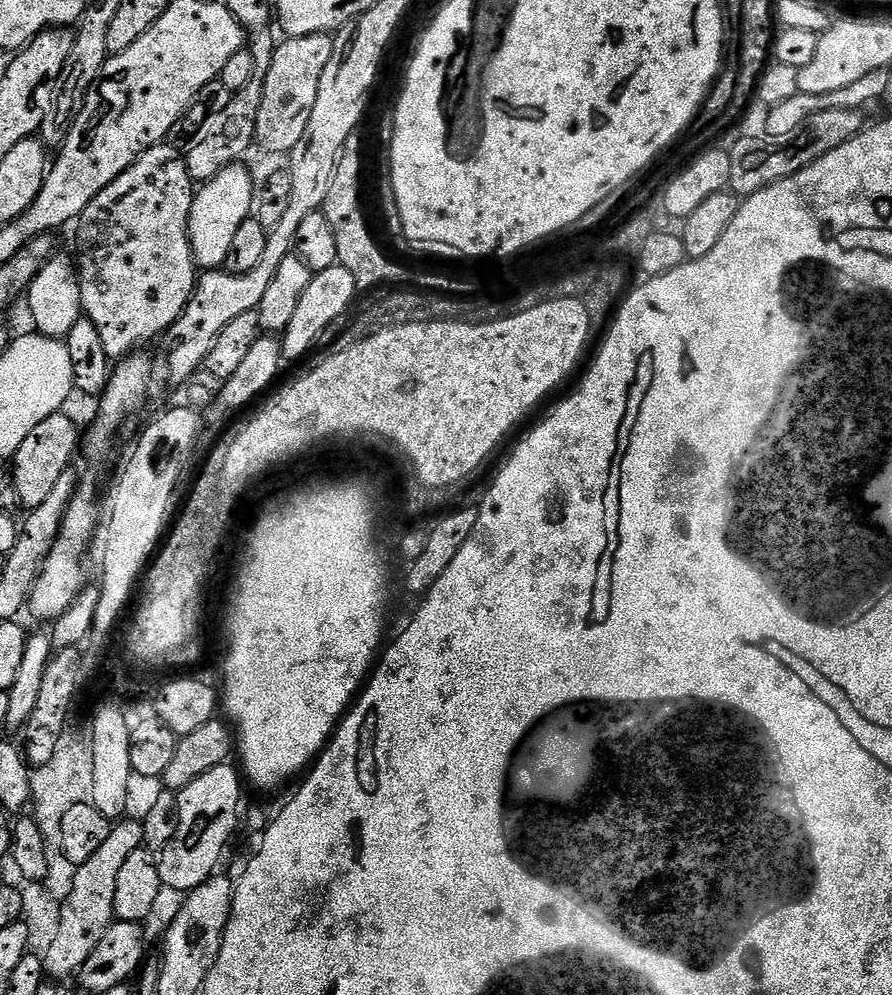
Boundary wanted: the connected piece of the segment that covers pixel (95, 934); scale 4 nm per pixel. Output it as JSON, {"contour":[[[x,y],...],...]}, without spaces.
{"contour":[[[127,818],[113,823],[106,842],[102,842],[99,850],[82,862],[75,869],[72,876],[72,889],[63,893],[61,906],[61,926],[58,935],[50,950],[42,955],[45,973],[52,976],[72,976],[79,973],[81,966],[94,954],[94,946],[102,942],[106,930],[114,922],[116,911],[114,910],[114,886],[118,874],[122,871],[122,865],[126,858],[134,854],[134,850],[141,848],[144,842],[144,826],[139,820]]]}

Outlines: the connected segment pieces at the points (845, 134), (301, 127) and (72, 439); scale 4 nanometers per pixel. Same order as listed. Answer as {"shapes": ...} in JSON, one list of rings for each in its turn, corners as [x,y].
{"shapes":[[[[822,110],[822,114],[810,114],[810,118],[806,118],[806,122],[802,122],[802,126],[798,126],[798,130],[794,130],[794,134],[786,138],[770,138],[765,135],[756,138],[739,137],[736,140],[737,144],[730,148],[731,191],[741,198],[747,198],[758,190],[768,188],[774,182],[785,180],[786,177],[793,176],[795,172],[802,171],[808,164],[813,164],[818,158],[830,154],[830,150],[838,150],[838,146],[842,146],[850,138],[863,132],[866,127],[864,115],[865,113],[861,110]]],[[[314,34],[306,38],[281,39],[276,45],[274,62],[270,62],[270,74],[264,79],[262,90],[262,106],[258,106],[258,122],[256,123],[256,144],[268,152],[284,152],[291,154],[294,146],[302,139],[306,131],[306,122],[310,122],[308,111],[314,106],[314,98],[318,98],[318,82],[322,82],[322,70],[326,70],[326,62],[330,62],[333,37],[328,34]]],[[[61,410],[50,414],[26,437],[26,442],[18,446],[16,455],[11,457],[12,480],[11,487],[18,490],[18,498],[25,509],[31,510],[42,503],[52,492],[53,487],[58,483],[58,478],[73,463],[72,455],[76,448],[81,447],[82,432],[76,429],[76,424],[67,416],[67,411]]]]}

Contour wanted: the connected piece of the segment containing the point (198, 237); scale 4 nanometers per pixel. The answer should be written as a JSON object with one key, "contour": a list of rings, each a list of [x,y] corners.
{"contour":[[[243,163],[231,164],[226,170],[222,170],[213,180],[201,183],[195,189],[192,197],[192,208],[188,211],[188,237],[192,243],[192,253],[196,255],[197,265],[204,270],[223,269],[226,262],[226,254],[230,251],[230,245],[234,234],[238,231],[238,226],[246,222],[254,212],[254,197],[258,188],[252,185],[252,176],[244,169]]]}

